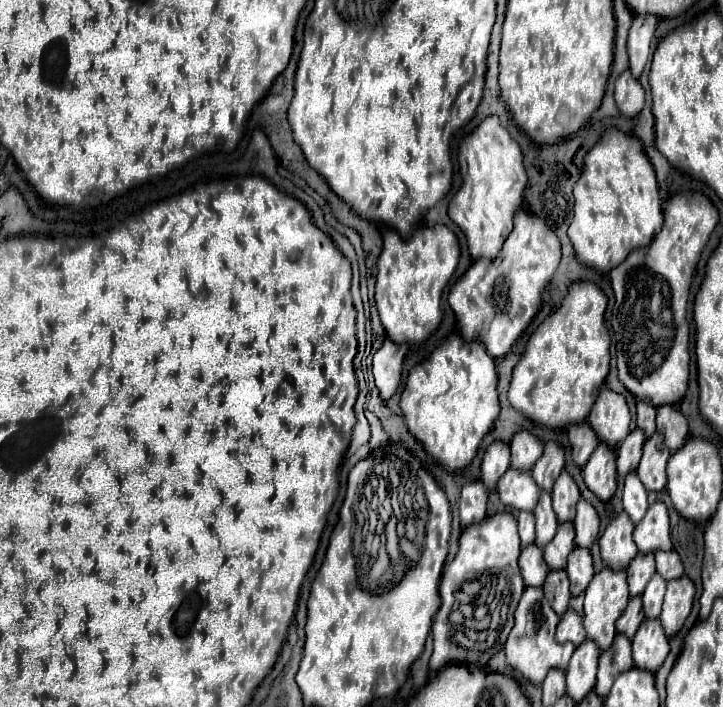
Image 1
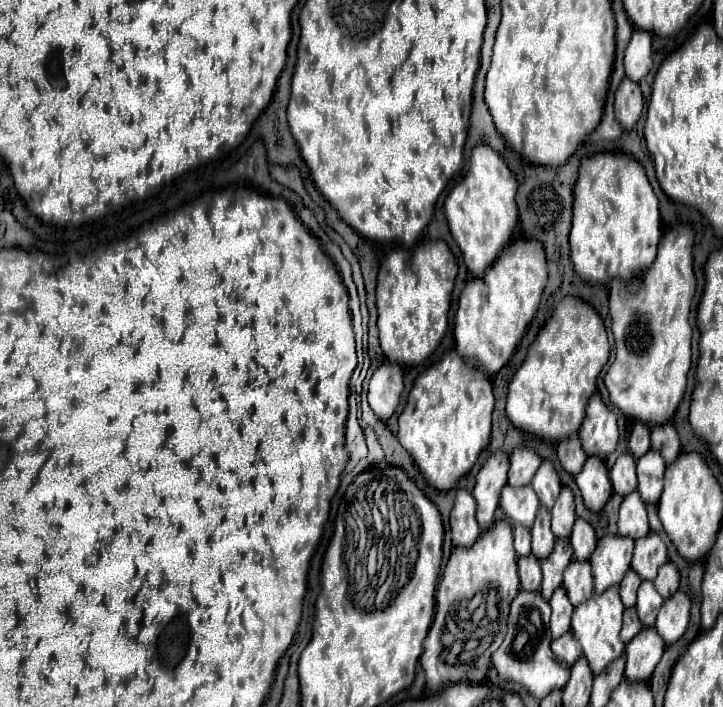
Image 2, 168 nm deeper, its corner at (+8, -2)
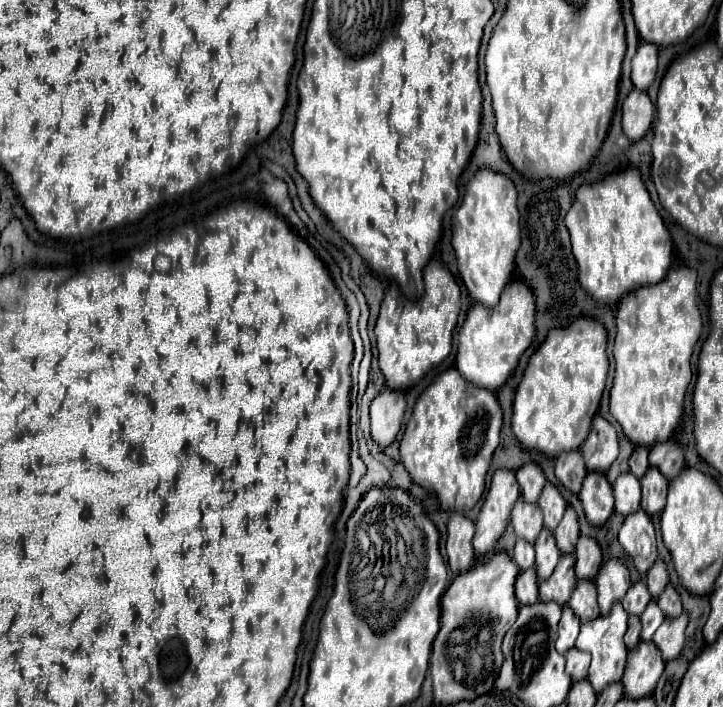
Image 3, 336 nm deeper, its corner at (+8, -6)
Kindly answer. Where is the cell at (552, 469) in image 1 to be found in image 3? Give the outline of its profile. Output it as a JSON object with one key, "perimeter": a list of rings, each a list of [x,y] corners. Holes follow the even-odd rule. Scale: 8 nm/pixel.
{"perimeter":[[[547,484],[541,498],[539,498],[539,508],[541,508],[543,518],[545,518],[545,528],[553,532],[563,518],[567,502],[563,500],[563,496],[559,494],[559,490],[553,484]]]}

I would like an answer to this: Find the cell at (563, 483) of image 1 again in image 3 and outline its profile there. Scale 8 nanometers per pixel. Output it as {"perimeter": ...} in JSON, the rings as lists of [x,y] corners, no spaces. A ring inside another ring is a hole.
{"perimeter":[[[571,506],[565,510],[565,516],[555,530],[555,540],[557,540],[561,554],[573,554],[575,552],[575,544],[579,540],[579,524],[577,524],[577,514]]]}

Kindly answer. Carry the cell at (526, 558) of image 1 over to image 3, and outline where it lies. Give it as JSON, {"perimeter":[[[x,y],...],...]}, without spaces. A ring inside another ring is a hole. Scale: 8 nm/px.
{"perimeter":[[[525,570],[519,574],[515,584],[515,596],[521,606],[535,604],[539,600],[539,578],[535,570]]]}

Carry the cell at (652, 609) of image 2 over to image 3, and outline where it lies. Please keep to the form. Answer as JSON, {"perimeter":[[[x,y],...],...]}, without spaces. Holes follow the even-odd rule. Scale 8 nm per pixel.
{"perimeter":[[[651,600],[651,602],[649,602],[649,606],[645,608],[645,612],[641,614],[641,624],[643,624],[643,630],[641,630],[641,640],[651,642],[651,640],[653,640],[655,630],[663,624],[663,620],[665,620],[665,616],[661,614],[661,610],[659,610],[657,602],[655,602],[655,600]]]}

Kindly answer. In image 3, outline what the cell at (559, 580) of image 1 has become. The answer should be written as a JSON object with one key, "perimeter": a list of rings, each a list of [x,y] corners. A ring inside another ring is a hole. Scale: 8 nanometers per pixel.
{"perimeter":[[[563,606],[563,616],[559,622],[559,638],[557,638],[557,652],[559,654],[565,654],[567,650],[571,650],[575,646],[579,628],[581,628],[581,622],[573,614],[573,610],[569,610],[569,606]]]}

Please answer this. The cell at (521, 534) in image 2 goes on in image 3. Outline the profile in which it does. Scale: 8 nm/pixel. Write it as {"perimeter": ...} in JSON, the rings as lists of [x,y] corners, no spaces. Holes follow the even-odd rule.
{"perimeter":[[[517,540],[515,544],[515,552],[513,552],[513,560],[517,562],[517,566],[521,570],[529,570],[535,566],[535,550],[533,550],[533,544],[525,542],[525,540]]]}

